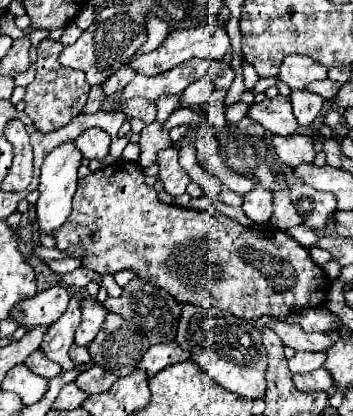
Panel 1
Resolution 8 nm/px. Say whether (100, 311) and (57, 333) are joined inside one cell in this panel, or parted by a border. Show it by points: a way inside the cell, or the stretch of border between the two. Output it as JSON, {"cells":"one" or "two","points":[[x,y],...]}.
{"cells":"two","points":[[74,343],[76,328],[80,325],[81,322],[82,313],[80,310],[80,304],[83,299]]}

